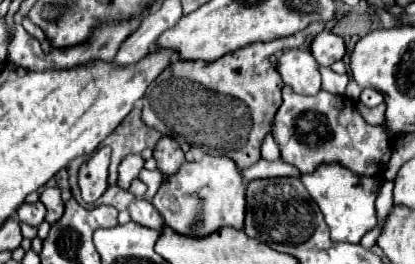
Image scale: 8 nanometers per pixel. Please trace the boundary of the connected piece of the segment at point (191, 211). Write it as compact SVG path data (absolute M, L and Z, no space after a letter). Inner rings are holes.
M203 156L199 162L185 162L177 174L165 178L157 194L153 196L151 204L157 208L157 212L163 216L165 224L173 228L175 232L183 236L207 236L215 232L221 226L233 226L233 228L243 228L243 218L245 218L245 180L241 172L237 170L235 162L227 156Z

